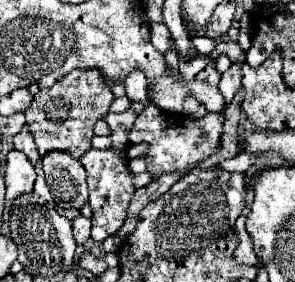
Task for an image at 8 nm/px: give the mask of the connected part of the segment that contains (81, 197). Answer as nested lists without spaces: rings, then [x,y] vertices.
[[[53,150],[45,154],[43,170],[55,204],[61,208],[81,208],[87,202],[85,170],[77,158],[67,152]]]

